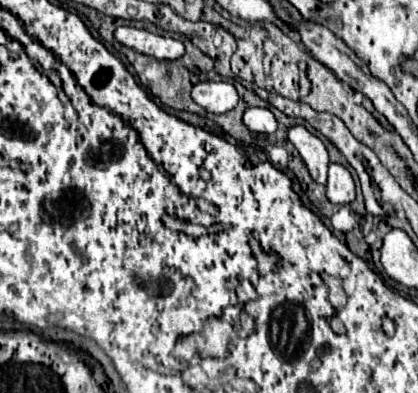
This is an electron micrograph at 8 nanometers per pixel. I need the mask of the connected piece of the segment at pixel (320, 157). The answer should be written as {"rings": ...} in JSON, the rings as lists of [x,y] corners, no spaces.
{"rings":[[[294,126],[288,130],[288,140],[294,144],[298,154],[302,156],[310,176],[324,184],[326,180],[326,170],[328,170],[328,152],[322,140],[314,134],[310,134],[304,126]]]}

